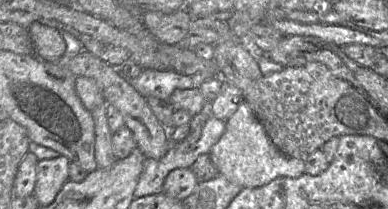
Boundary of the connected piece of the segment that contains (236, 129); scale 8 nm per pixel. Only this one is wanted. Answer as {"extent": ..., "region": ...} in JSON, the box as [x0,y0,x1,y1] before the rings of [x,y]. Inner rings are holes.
{"extent":[209,101,305,188],"region":[[[245,101],[225,121],[225,131],[209,154],[219,174],[242,188],[260,187],[278,177],[300,177],[305,172],[305,160],[281,153]]]}

